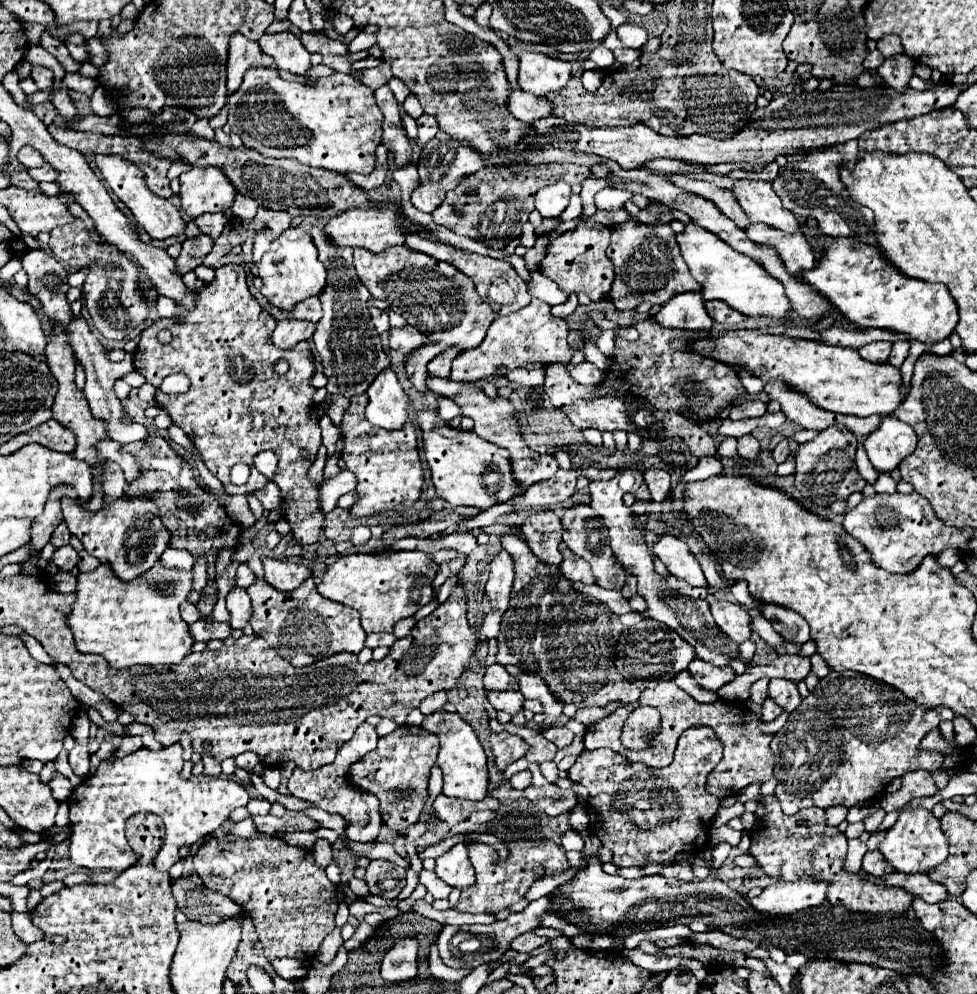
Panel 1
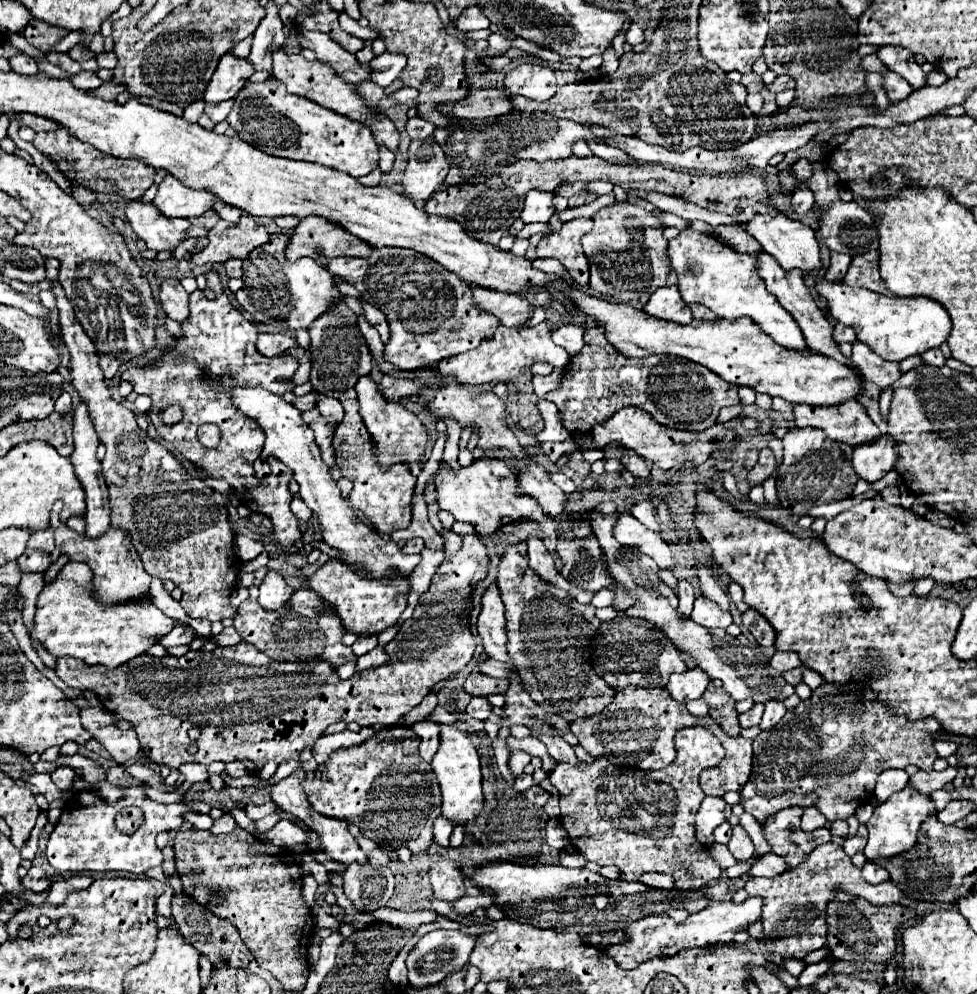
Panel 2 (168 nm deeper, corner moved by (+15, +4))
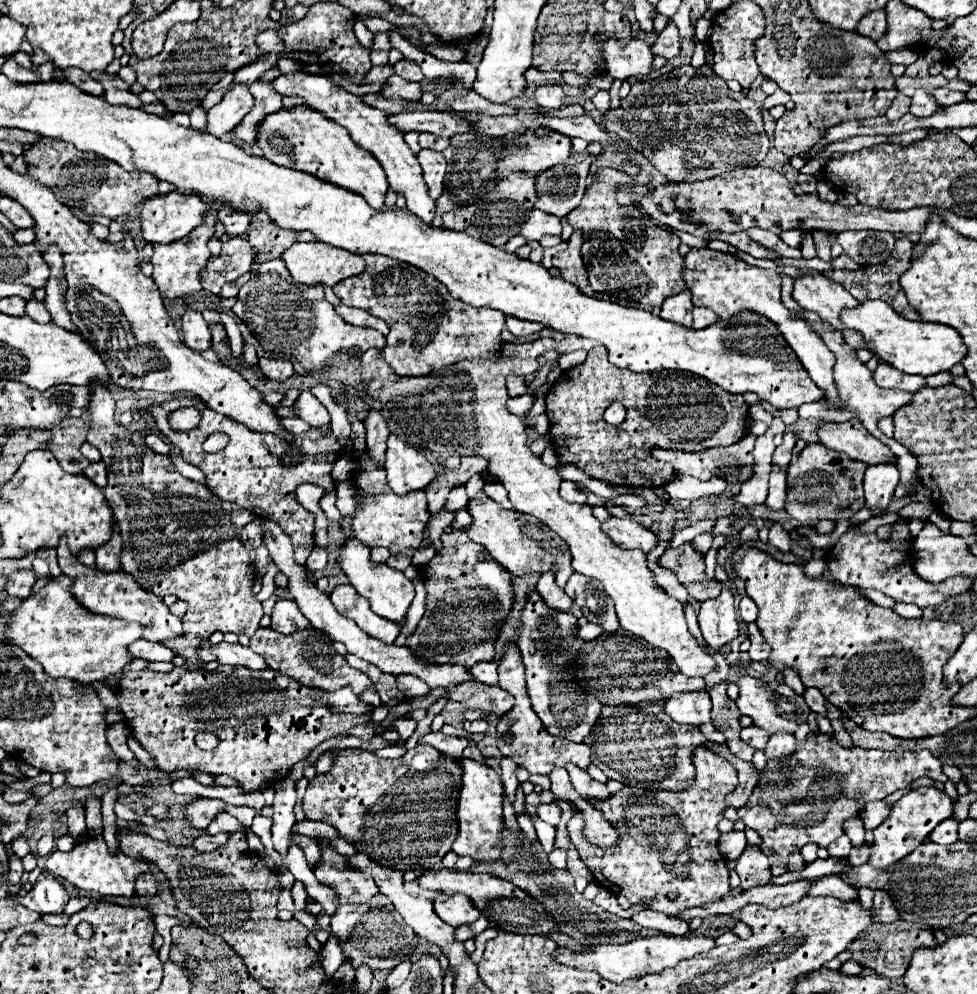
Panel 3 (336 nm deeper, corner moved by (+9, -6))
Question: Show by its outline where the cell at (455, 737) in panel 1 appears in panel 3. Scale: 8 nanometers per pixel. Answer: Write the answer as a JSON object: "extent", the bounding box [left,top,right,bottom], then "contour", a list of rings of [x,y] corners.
{"extent":[452,760,504,862],"contour":[[[460,760],[464,770],[462,776],[462,790],[458,800],[458,836],[454,840],[452,850],[458,856],[470,856],[476,862],[496,862],[502,856],[502,830],[504,830],[504,816],[502,816],[502,802],[504,802],[504,786],[500,776],[494,768],[480,764],[476,760]]]}

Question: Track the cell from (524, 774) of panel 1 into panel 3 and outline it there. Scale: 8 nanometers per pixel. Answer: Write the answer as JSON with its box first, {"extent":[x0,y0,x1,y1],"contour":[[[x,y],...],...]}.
{"extent":[472,662,498,684],"contour":[[[480,662],[472,666],[474,678],[484,684],[498,684],[498,664],[496,662]]]}

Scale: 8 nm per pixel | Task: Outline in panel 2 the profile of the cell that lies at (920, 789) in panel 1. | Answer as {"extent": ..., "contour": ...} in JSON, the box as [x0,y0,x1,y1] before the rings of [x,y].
{"extent":[908,766,958,794],"contour":[[[948,766],[946,770],[942,770],[942,772],[918,772],[918,774],[914,774],[910,780],[908,780],[908,784],[912,786],[912,788],[916,788],[918,792],[922,792],[922,794],[932,794],[934,790],[940,790],[940,788],[944,788],[948,782],[952,782],[954,778],[956,778],[956,774],[958,774],[958,768],[954,768],[954,766]]]}

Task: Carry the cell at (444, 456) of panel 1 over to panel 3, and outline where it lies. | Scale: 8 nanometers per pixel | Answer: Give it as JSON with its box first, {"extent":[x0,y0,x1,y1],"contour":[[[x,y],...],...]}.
{"extent":[468,492,572,588],"contour":[[[480,492],[470,504],[468,510],[472,514],[472,526],[468,528],[470,540],[482,544],[488,554],[500,562],[506,570],[512,572],[512,576],[524,576],[524,574],[544,574],[554,572],[556,584],[560,588],[566,586],[568,578],[572,576],[572,556],[566,548],[566,542],[550,528],[546,528],[540,520],[534,520],[534,516],[510,512],[504,510],[498,502],[488,498],[484,492]]]}

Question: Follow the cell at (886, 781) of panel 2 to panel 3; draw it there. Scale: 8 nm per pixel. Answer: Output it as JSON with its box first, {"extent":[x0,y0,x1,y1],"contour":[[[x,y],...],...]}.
{"extent":[860,800,890,830],"contour":[[[874,800],[874,802],[868,802],[862,812],[860,812],[860,818],[864,822],[864,828],[866,830],[872,830],[874,826],[878,826],[890,812],[890,806],[882,800]]]}

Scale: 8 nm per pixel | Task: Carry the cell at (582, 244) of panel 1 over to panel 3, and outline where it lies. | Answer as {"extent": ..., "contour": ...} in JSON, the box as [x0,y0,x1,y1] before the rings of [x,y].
{"extent":[552,230,588,290],"contour":[[[576,230],[568,240],[568,248],[556,254],[552,258],[552,264],[562,272],[562,278],[584,290],[588,286],[588,274],[580,256],[580,244],[582,244],[582,232]]]}

